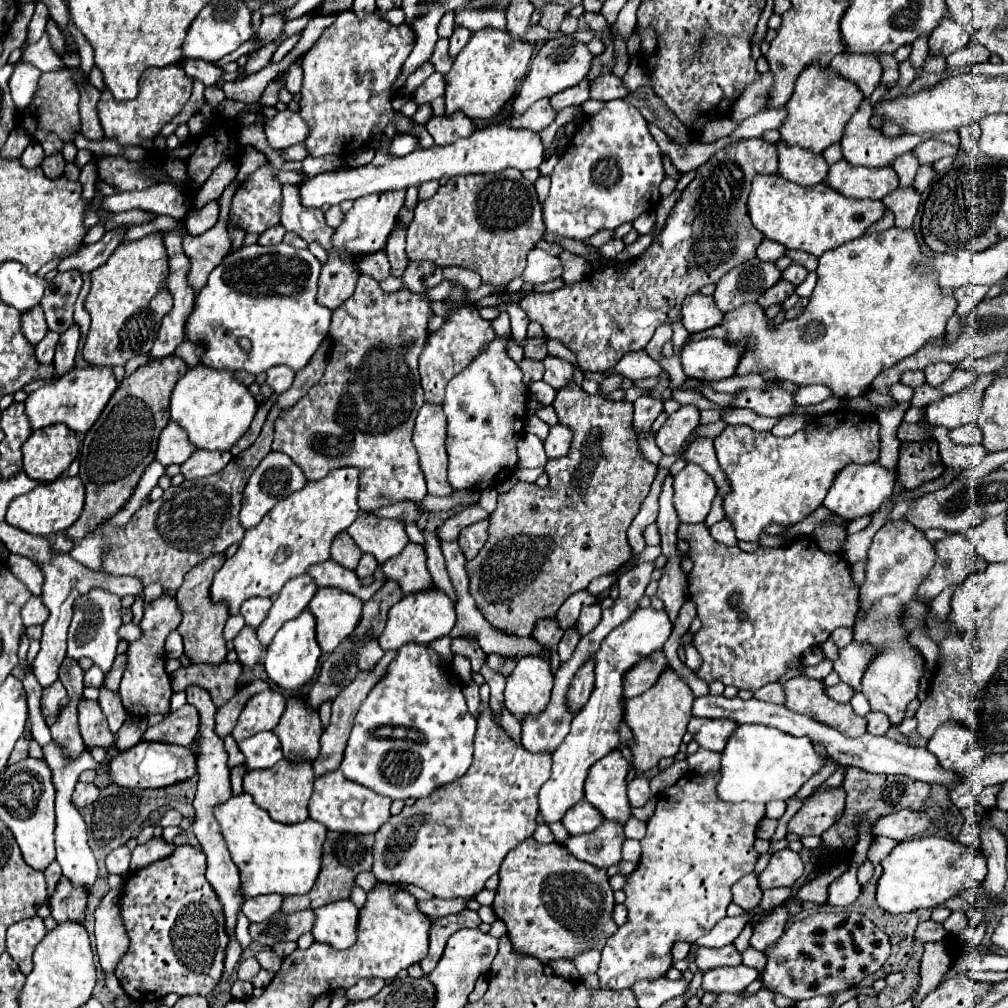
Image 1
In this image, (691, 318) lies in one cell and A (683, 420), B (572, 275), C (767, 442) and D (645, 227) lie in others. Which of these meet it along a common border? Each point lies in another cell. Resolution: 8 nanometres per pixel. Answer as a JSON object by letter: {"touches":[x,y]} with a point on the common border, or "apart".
{"A":"apart","B":"apart","C":"apart","D":"apart"}

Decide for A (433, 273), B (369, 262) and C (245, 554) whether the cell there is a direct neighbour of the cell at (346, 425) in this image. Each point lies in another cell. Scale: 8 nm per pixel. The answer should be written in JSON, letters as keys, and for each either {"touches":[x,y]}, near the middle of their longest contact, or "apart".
{"A":{"touches":[413,292]},"B":{"touches":[371,276]},"C":{"touches":[358,481]}}

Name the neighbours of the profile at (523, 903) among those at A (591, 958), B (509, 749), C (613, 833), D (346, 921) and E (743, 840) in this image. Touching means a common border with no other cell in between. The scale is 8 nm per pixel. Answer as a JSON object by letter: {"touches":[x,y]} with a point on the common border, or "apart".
{"A":{"touches":[584,950]},"B":{"touches":[512,849]},"C":{"touches":[581,859]},"D":"apart","E":{"touches":[609,937]}}

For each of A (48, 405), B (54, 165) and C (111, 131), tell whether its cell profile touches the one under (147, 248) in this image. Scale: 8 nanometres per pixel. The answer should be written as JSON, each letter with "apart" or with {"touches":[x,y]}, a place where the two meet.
{"A":{"touches":[100,365]},"B":"apart","C":"apart"}

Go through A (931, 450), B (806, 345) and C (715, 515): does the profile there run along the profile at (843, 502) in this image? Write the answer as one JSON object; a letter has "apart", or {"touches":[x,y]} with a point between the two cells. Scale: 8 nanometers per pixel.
{"A":{"touches":[895,475]},"B":"apart","C":"apart"}

